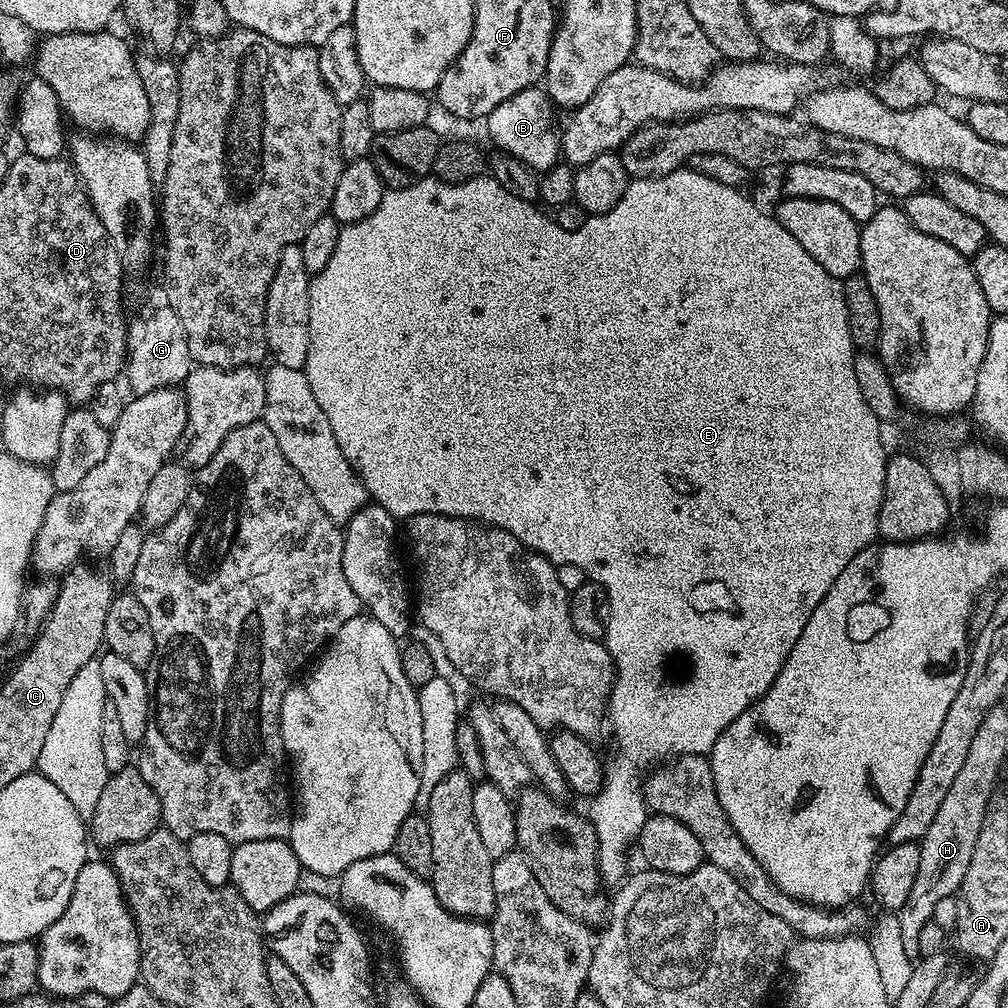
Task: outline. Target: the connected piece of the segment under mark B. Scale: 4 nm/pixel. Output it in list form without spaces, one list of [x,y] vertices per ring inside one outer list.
[[[538,86],[511,95],[501,105],[496,106],[485,119],[484,124],[491,140],[500,148],[501,153],[522,161],[532,171],[543,174],[559,163],[560,130],[552,118],[554,106],[547,91]]]

